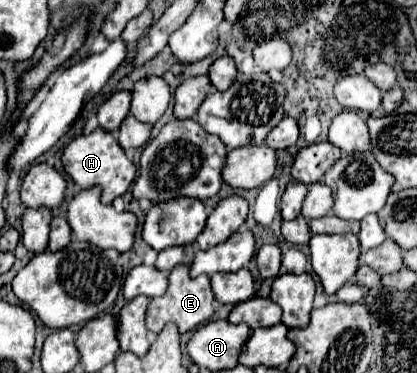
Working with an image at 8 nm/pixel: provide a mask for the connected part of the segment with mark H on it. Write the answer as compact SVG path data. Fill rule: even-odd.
M97 127L89 135L81 135L81 137L73 139L65 147L65 151L61 155L61 163L63 163L65 171L73 177L73 181L81 189L101 185L103 187L103 195L101 195L103 203L111 203L115 197L121 197L129 189L129 185L133 183L135 173L137 173L135 165L125 157L125 151L117 143L113 133L109 133L109 131L101 129L101 127Z

